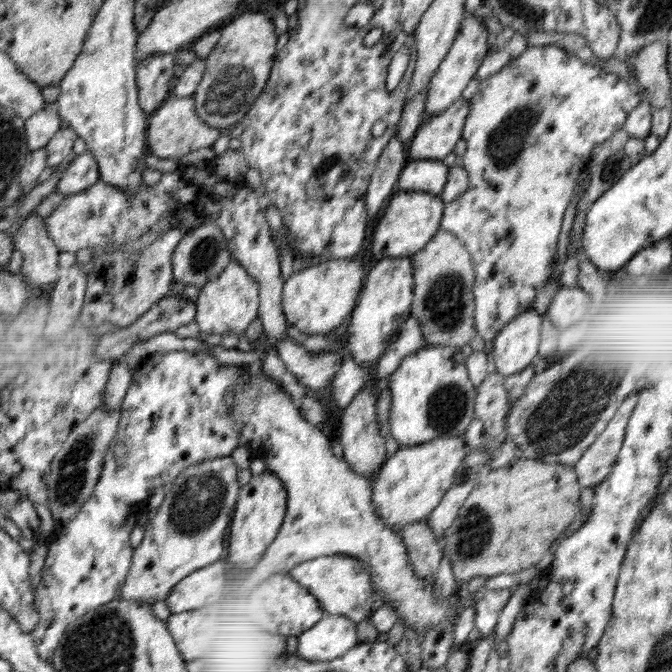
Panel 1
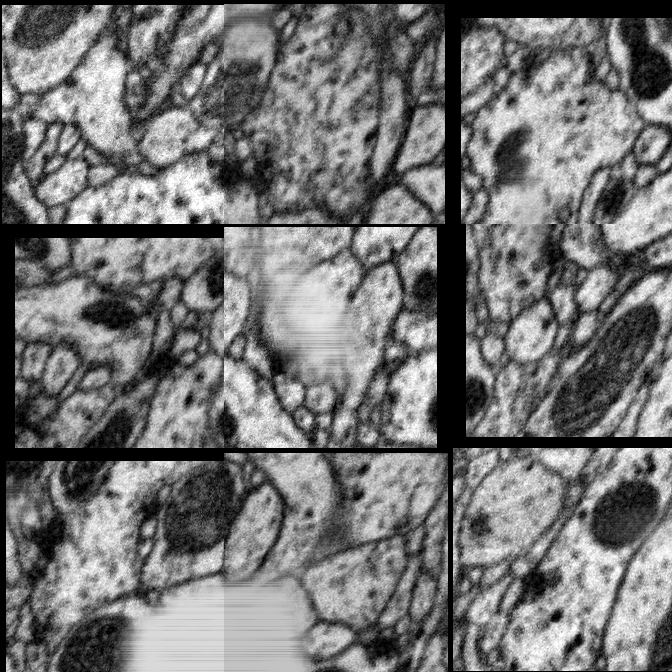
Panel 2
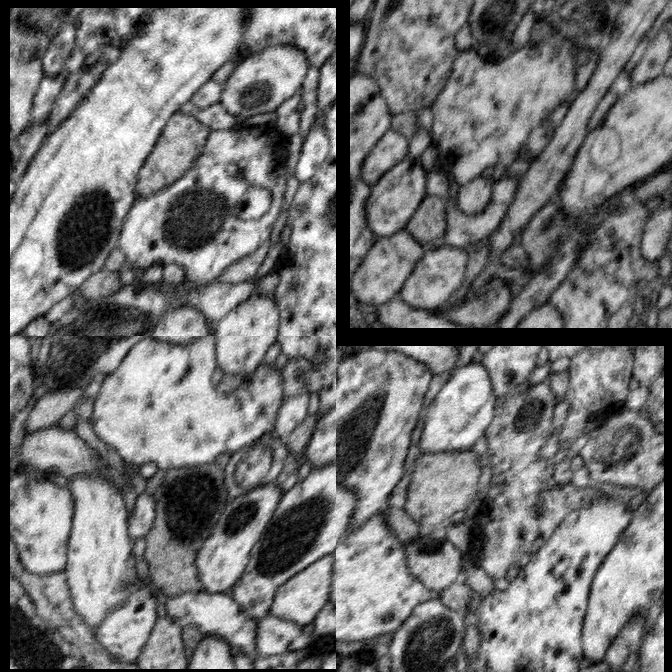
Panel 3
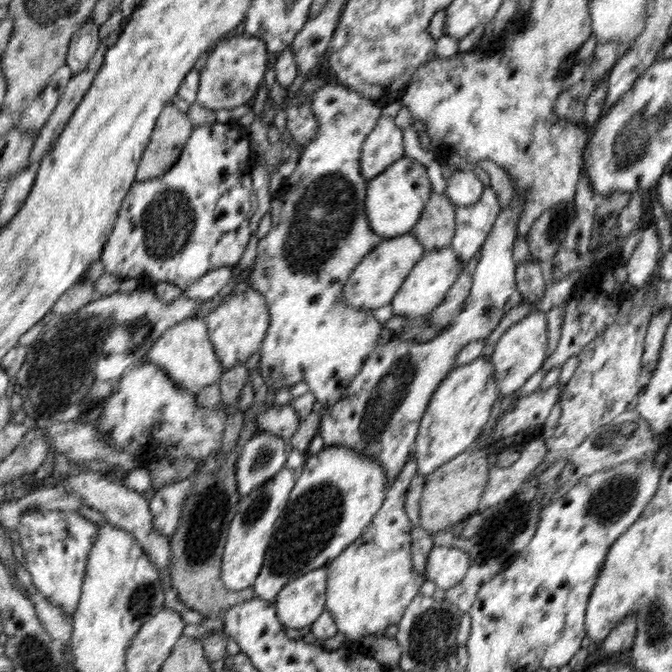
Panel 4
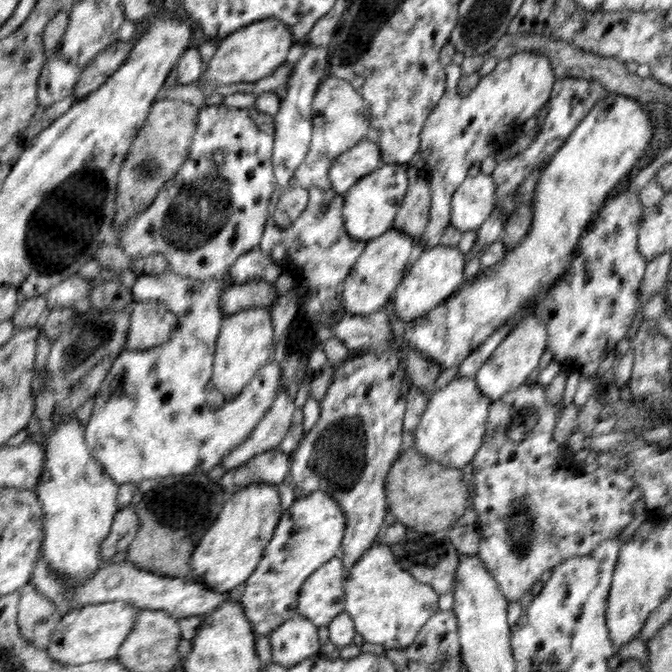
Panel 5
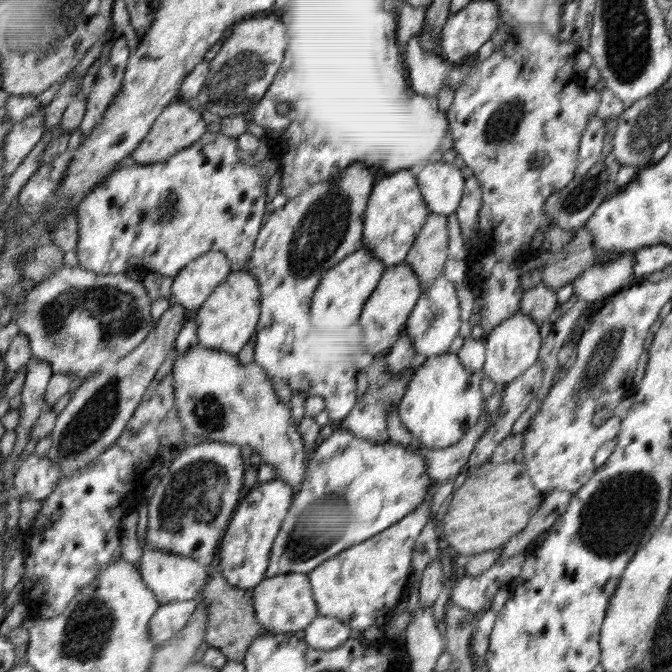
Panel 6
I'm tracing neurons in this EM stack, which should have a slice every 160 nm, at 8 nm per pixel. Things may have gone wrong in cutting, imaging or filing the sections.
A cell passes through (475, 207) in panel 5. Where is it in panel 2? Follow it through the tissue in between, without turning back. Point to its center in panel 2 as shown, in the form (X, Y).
(433, 184)

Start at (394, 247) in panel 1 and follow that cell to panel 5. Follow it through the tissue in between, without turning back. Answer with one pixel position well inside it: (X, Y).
(370, 209)

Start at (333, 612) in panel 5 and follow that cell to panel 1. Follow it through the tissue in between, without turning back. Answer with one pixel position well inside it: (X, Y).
(280, 606)

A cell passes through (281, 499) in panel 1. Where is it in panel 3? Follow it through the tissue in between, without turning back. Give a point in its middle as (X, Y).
(226, 558)

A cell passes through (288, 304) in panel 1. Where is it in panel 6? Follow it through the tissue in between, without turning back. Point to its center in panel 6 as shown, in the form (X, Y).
(338, 302)

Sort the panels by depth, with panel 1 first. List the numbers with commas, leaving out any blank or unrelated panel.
1, 2, 6, 4, 3, 5

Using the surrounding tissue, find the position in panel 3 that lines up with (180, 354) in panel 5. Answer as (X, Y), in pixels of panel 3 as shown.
(187, 340)

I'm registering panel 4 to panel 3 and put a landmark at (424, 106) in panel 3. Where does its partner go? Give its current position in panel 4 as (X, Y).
(400, 109)

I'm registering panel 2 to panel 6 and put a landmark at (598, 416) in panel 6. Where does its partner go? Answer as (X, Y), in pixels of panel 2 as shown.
(615, 404)

